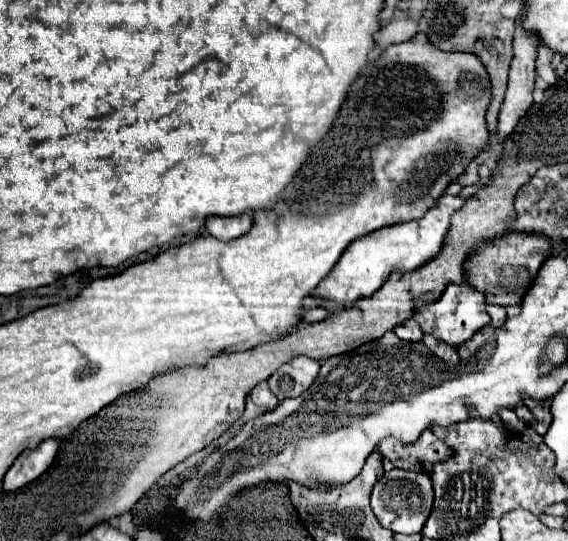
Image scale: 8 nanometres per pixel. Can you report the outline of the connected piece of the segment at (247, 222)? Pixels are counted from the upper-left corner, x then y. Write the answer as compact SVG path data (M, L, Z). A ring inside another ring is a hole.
M242 214L242 216L232 216L232 218L222 218L222 216L210 216L206 220L206 228L208 232L222 242L230 242L236 240L240 236L244 236L246 232L250 232L252 228L252 216L250 214Z

